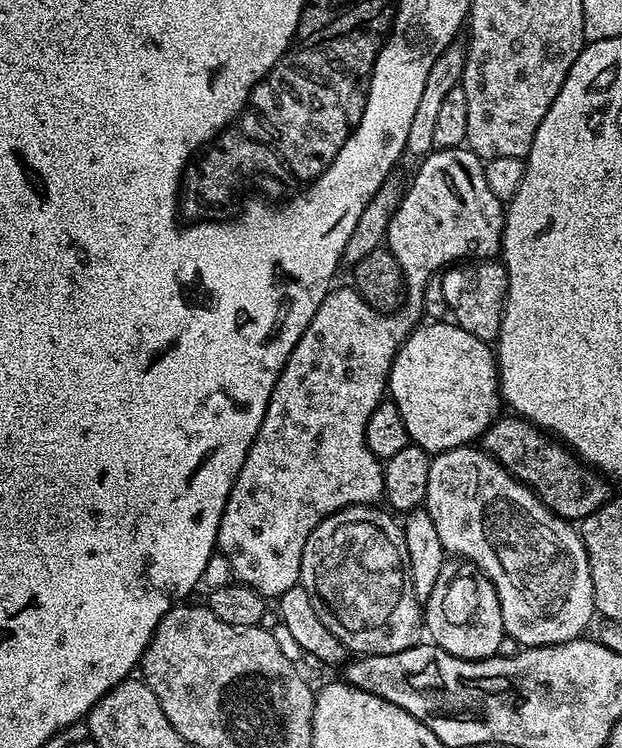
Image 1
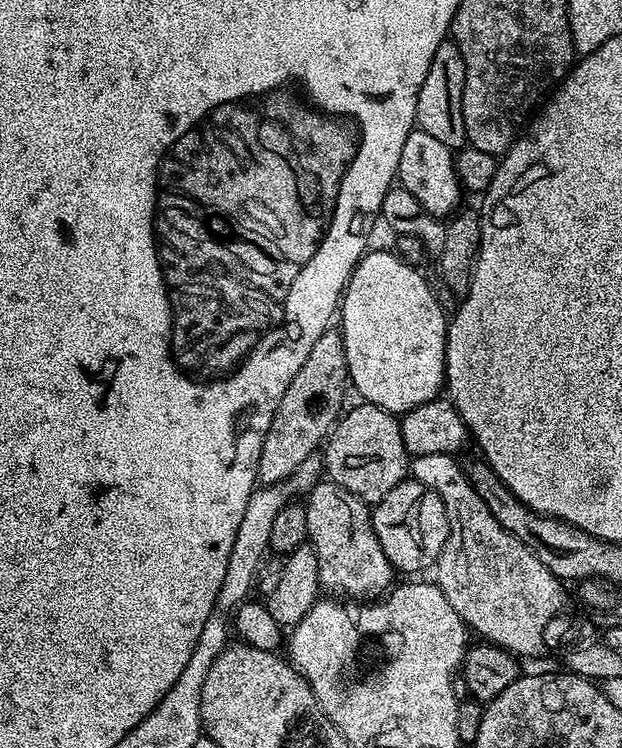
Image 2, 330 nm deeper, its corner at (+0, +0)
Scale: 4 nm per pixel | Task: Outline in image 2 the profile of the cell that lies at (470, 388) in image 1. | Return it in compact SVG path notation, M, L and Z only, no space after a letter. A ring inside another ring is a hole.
M365 251L361 256L343 290L338 305L338 331L344 340L348 378L359 399L387 412L403 414L422 402L437 399L445 387L444 355L449 317L446 312L444 316L443 306L436 301L419 267L409 264L395 251L372 251Z

